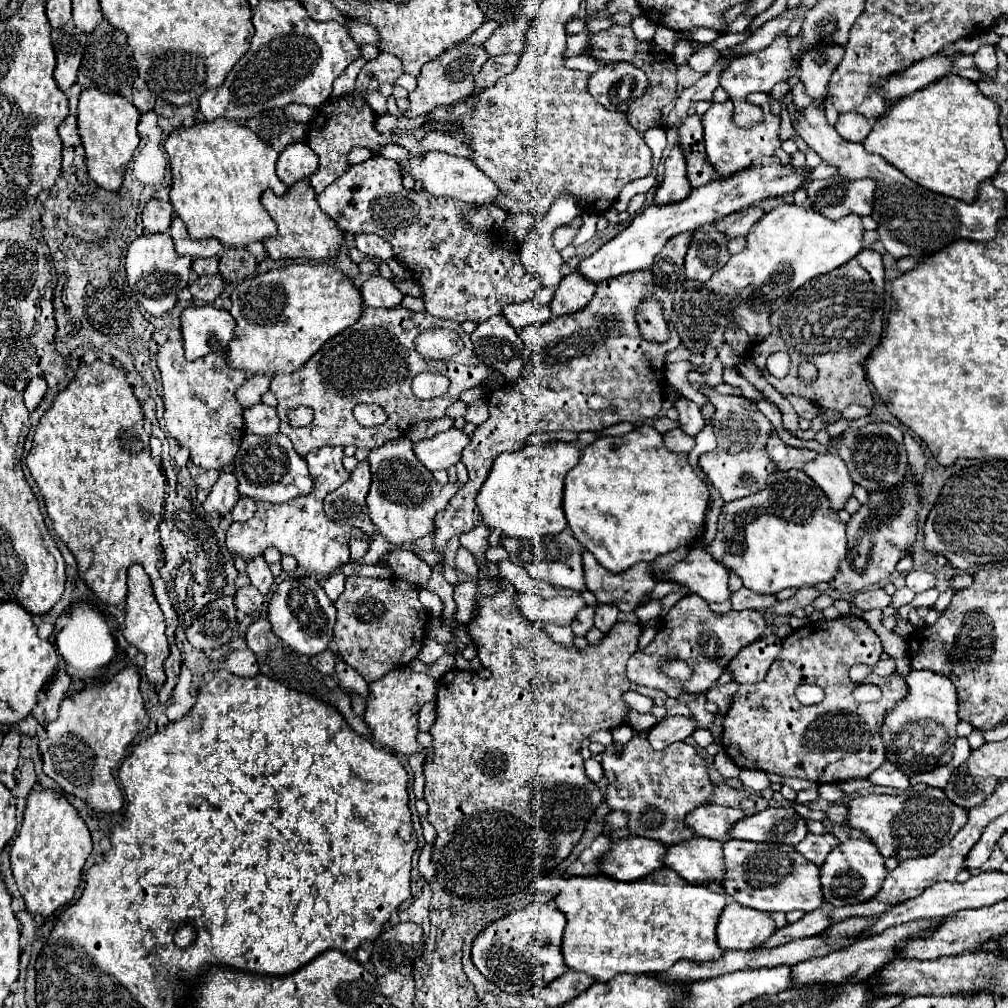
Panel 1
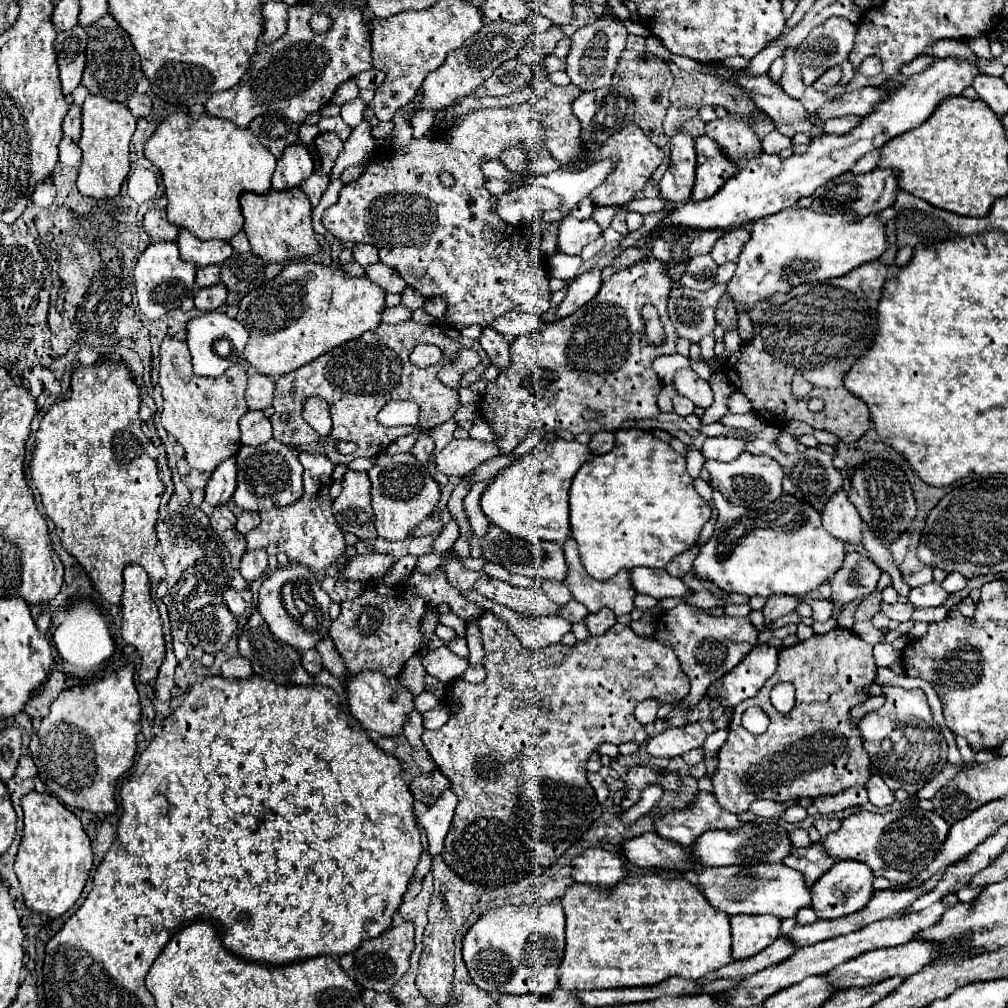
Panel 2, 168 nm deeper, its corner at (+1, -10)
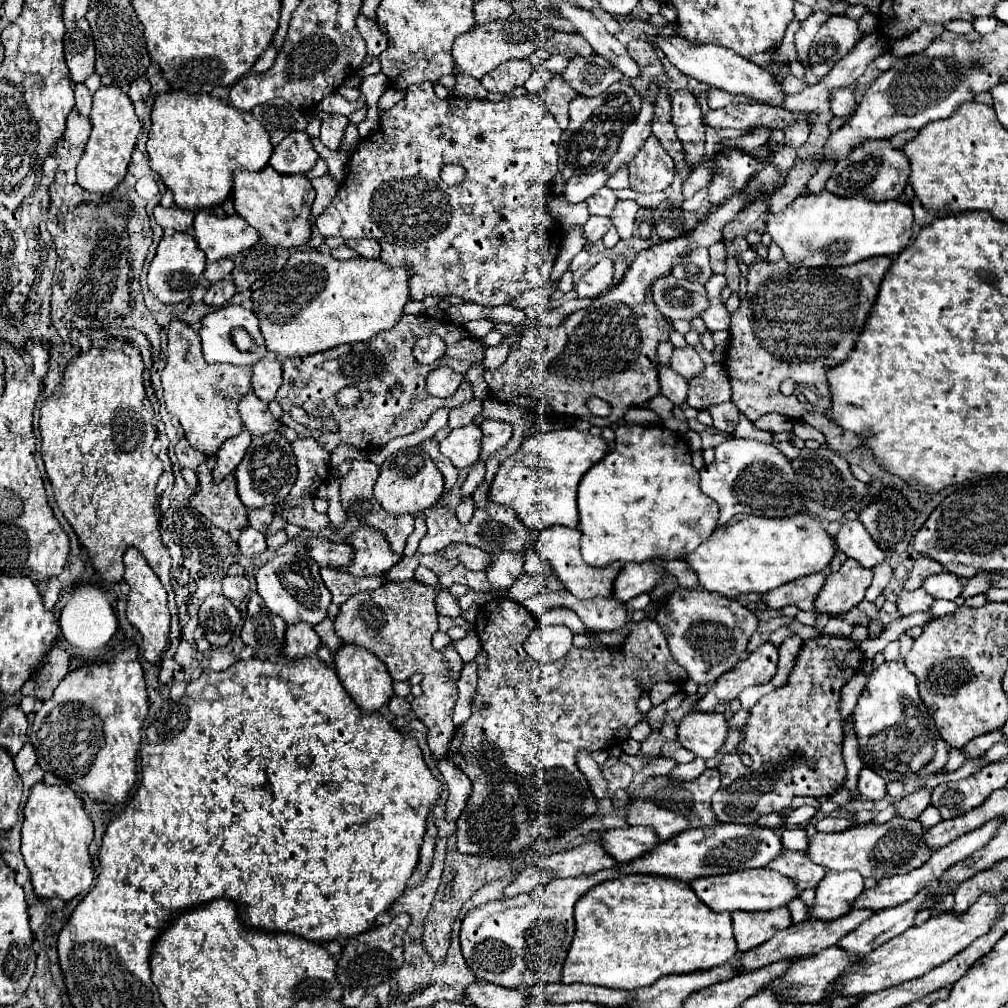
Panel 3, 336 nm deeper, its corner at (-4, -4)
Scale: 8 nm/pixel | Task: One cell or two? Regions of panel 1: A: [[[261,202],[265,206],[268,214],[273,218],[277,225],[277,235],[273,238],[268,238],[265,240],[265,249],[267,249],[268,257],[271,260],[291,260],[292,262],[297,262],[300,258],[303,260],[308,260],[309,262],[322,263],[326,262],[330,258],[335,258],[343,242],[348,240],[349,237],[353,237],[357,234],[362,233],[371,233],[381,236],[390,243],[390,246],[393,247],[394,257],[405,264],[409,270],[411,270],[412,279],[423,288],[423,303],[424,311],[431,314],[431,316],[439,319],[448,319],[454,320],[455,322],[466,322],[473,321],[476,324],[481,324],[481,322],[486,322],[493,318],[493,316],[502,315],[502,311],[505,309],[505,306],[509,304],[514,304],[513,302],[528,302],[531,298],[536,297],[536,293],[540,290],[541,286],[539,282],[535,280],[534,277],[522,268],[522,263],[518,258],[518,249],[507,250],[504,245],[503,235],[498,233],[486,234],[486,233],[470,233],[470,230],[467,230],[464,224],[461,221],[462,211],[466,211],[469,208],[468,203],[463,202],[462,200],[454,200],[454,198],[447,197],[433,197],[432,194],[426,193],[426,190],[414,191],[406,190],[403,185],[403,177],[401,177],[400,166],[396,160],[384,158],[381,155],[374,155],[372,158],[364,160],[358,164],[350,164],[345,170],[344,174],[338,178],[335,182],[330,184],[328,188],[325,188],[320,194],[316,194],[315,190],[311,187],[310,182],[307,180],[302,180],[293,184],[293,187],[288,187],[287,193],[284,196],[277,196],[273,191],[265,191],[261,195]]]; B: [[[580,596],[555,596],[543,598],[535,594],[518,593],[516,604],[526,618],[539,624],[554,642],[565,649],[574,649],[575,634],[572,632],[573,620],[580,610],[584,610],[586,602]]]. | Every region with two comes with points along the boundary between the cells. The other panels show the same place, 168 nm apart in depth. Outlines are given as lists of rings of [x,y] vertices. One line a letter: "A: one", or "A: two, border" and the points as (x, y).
A: two, border (316, 194), (315, 198), (319, 207), (347, 236)
B: two, border (540, 625), (543, 622), (551, 622), (556, 625), (569, 626)

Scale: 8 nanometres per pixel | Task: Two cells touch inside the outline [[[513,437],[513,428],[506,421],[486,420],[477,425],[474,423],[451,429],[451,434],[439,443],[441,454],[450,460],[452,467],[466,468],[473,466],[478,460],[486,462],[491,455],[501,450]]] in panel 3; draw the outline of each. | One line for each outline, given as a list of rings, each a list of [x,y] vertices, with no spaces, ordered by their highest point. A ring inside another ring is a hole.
[[[486,420],[479,425],[483,434],[482,449],[478,460],[486,462],[491,455],[501,450],[513,437],[513,428],[506,421]]]
[[[471,423],[451,429],[451,434],[439,443],[441,454],[450,460],[452,467],[473,466],[479,459],[483,434],[479,425]]]

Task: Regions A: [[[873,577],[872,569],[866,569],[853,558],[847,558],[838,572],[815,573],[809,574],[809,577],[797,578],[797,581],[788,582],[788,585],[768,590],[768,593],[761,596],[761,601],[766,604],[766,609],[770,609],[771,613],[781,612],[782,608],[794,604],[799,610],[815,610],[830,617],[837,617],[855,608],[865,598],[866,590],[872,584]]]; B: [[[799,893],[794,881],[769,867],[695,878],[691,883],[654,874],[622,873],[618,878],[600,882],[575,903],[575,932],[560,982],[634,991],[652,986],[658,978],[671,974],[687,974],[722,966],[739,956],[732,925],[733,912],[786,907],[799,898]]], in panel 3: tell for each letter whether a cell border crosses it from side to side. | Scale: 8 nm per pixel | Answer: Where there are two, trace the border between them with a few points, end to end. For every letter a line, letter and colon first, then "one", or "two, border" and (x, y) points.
A: two, border (827, 572), (824, 582), (816, 594), (813, 603), (814, 609)
B: two, border (690, 883), (694, 893), (706, 905), (715, 911), (728, 911), (731, 913)

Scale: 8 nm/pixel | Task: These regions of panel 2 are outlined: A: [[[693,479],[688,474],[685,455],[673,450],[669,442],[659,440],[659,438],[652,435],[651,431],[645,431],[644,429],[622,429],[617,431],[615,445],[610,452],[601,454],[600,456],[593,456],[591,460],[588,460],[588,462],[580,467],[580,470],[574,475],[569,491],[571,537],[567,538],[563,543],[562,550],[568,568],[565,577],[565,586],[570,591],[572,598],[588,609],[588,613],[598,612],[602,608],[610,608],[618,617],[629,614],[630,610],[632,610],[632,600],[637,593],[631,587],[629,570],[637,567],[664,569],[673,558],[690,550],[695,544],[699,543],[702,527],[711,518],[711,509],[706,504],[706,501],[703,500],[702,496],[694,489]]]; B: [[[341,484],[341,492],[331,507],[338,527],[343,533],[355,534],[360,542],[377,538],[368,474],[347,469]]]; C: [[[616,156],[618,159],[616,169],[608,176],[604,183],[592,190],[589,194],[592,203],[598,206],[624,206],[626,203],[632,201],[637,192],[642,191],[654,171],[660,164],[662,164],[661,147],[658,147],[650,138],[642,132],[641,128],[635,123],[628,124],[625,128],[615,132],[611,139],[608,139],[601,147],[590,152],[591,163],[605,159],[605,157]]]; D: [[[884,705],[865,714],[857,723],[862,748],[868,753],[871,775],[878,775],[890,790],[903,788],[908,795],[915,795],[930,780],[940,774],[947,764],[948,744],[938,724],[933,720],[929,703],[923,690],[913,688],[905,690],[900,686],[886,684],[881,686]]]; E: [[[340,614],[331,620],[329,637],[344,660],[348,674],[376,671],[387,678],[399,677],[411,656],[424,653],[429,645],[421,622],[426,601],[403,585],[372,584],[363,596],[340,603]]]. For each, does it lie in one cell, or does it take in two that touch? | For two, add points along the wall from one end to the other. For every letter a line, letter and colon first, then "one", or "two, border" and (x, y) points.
A: two, border (571, 536), (577, 545), (581, 566), (594, 578), (606, 579), (619, 570), (628, 571)
B: one
C: one
D: one
E: one

